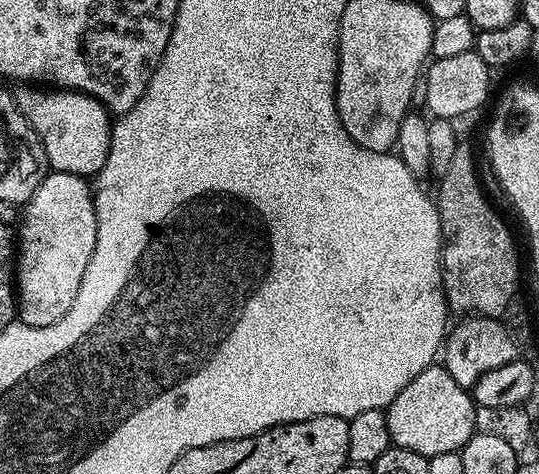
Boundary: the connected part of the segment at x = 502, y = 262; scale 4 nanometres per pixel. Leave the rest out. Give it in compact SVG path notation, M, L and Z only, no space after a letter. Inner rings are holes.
M457 142L450 169L439 176L440 192L435 192L434 202L440 214L440 266L442 268L442 286L444 301L453 312L462 317L479 317L481 319L499 320L504 311L517 298L516 286L520 283L520 259L516 256L516 243L508 232L500 215L488 204L484 191L480 188L480 179L476 176L476 163L472 160L472 151L464 144Z

